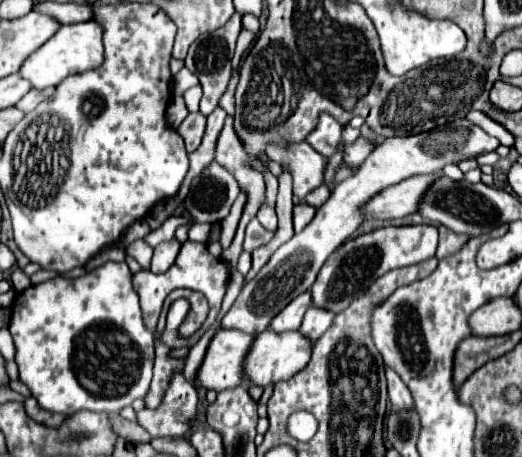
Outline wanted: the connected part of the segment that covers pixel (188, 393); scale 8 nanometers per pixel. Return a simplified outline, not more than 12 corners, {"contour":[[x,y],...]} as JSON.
{"contour":[[177,373],[163,405],[137,413],[151,437],[185,435],[197,391]]}

